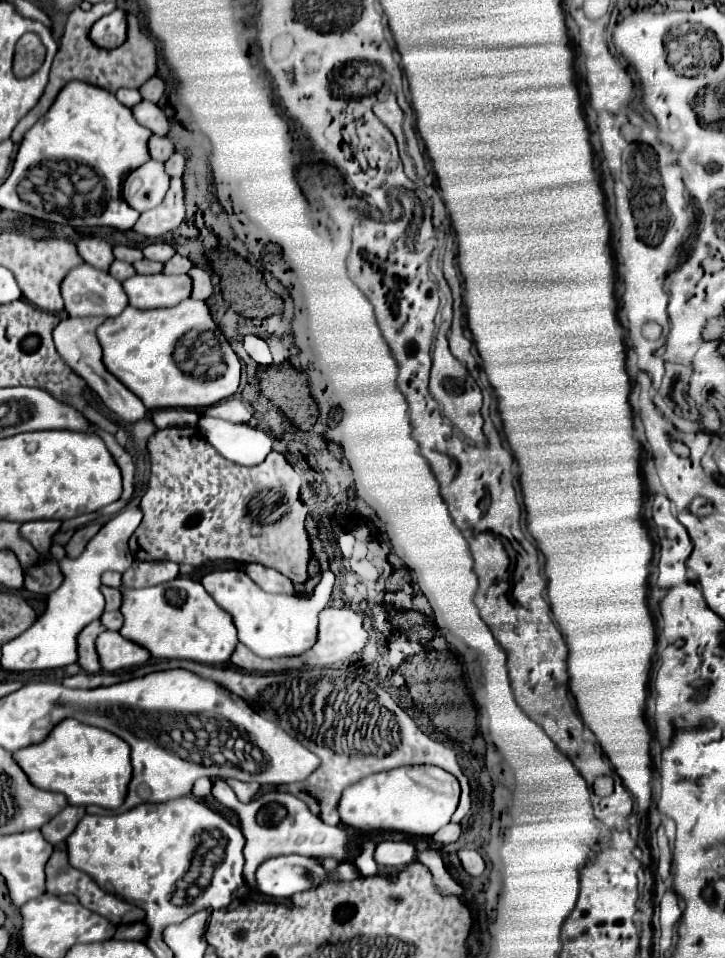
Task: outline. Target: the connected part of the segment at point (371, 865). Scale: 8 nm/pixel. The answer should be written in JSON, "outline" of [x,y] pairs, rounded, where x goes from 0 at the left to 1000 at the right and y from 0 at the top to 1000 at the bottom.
{"outline":[[[502,878],[498,881],[498,890],[490,897],[490,903],[501,915],[516,914],[521,911],[521,904],[516,899],[514,891],[520,880],[514,878]]]}

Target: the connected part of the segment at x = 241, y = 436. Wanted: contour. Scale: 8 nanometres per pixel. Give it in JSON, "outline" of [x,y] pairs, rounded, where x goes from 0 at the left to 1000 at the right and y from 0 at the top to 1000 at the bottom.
{"outline":[[[274,435],[274,446],[280,456],[299,469],[299,473],[327,485],[357,485],[374,471],[374,456],[366,450],[327,444],[305,437]]]}

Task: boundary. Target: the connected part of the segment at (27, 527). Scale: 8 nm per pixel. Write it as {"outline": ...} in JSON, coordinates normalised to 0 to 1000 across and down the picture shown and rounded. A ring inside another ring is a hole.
{"outline":[[[81,543],[40,544],[29,548],[29,558],[48,571],[54,578],[65,578],[72,568],[72,561],[84,547]]]}

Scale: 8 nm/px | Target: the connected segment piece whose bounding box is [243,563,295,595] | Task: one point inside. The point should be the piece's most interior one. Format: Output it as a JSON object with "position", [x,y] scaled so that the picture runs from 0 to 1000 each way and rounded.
{"position":[371,605]}

